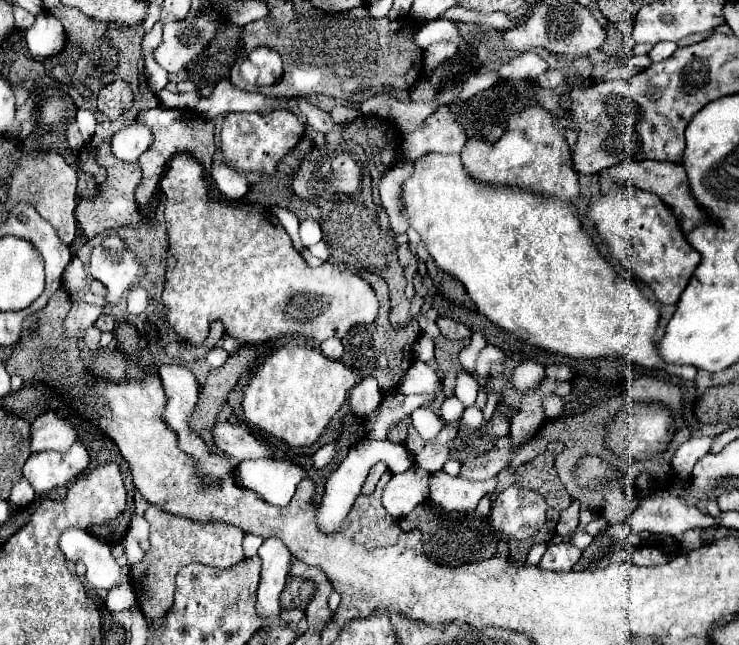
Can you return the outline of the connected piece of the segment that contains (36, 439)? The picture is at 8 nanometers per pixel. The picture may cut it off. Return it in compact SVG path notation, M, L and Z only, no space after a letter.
M46 412L32 422L30 428L30 450L58 450L66 452L76 442L76 430L60 420L54 412Z

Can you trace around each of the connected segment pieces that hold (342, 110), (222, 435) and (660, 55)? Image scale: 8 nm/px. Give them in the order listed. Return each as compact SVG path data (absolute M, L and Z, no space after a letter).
M336 106L330 114L334 116L334 120L336 120L336 122L346 124L346 122L354 120L356 116L360 116L360 110L352 110L352 108L346 108L346 106Z
M216 422L212 428L212 438L214 438L214 444L222 452L232 456L236 462L270 456L270 448L262 440L252 436L248 428L234 426L230 422Z
M658 42L658 44L650 50L648 56L652 58L652 62L658 62L658 60L664 60L664 58L672 56L672 54L676 52L676 48L678 48L676 42Z

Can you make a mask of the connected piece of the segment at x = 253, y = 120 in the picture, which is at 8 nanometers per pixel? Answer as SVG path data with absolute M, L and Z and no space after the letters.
M274 110L266 116L258 112L232 112L226 116L220 142L224 160L240 172L261 172L270 175L275 171L278 160L288 154L304 136L304 126L288 110Z

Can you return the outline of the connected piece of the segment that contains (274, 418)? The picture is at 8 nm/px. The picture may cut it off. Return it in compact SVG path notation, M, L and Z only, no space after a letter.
M290 340L268 354L252 374L250 382L242 390L242 408L252 424L288 446L312 446L330 418L344 404L352 384L352 374L342 362L322 356L308 344Z

